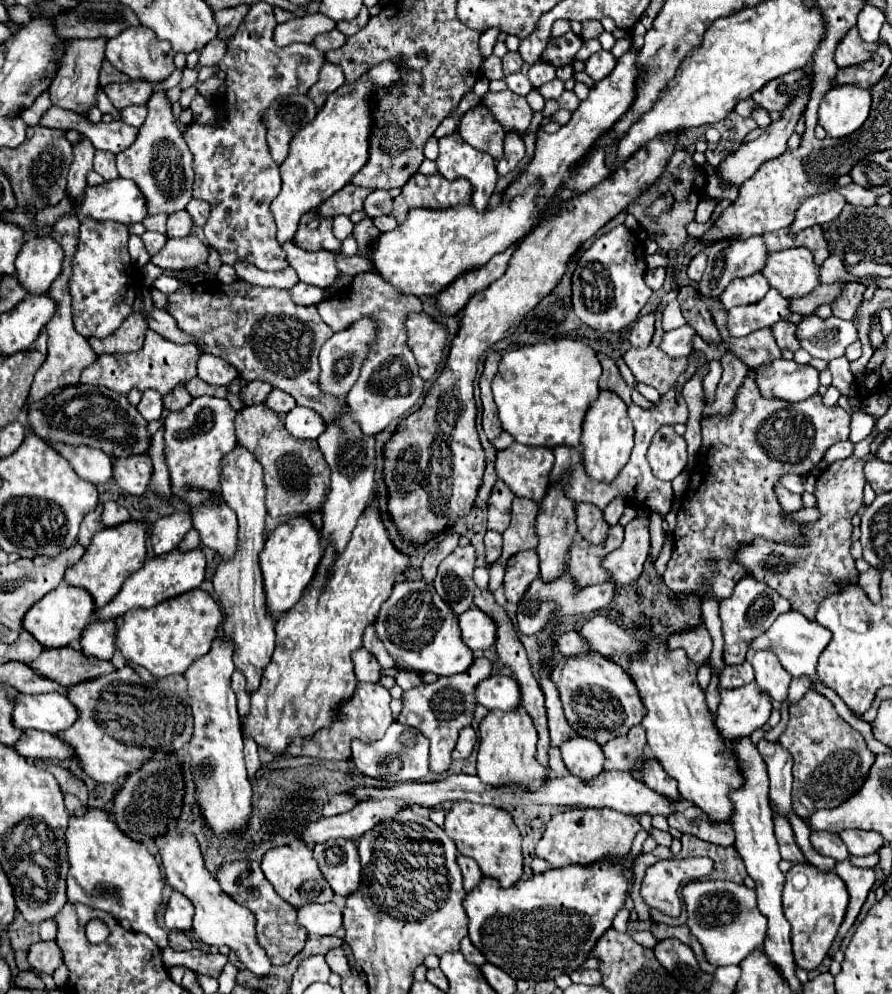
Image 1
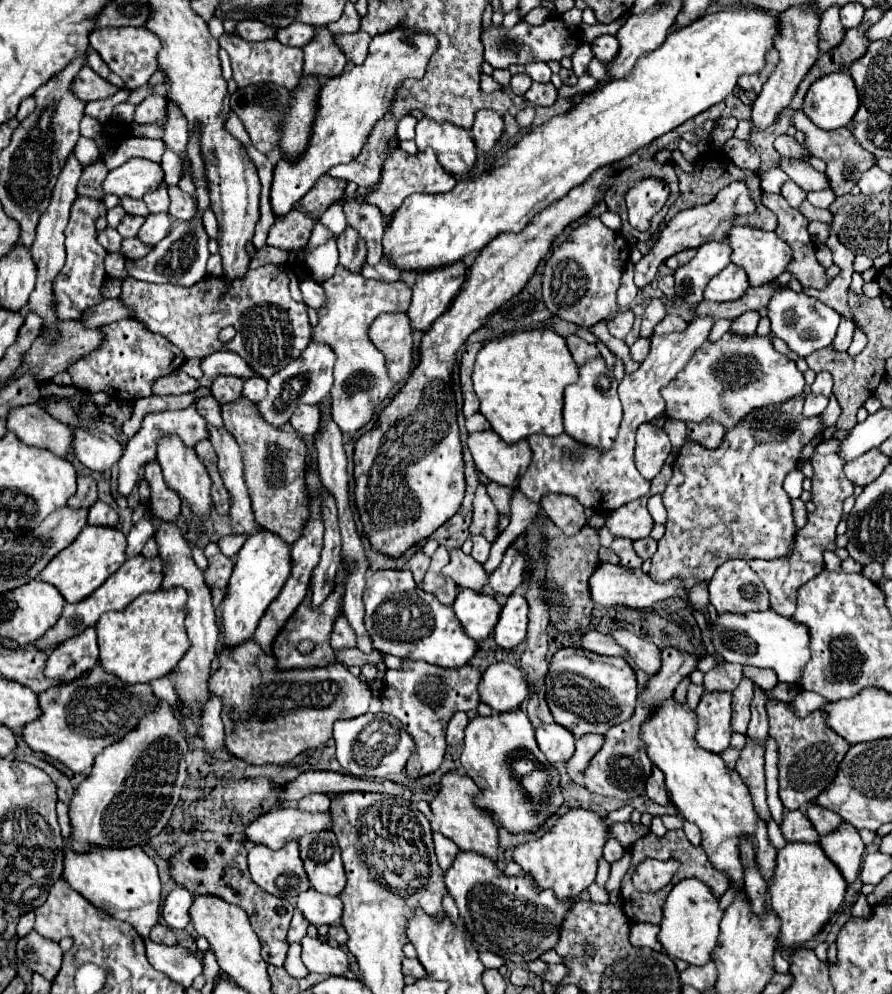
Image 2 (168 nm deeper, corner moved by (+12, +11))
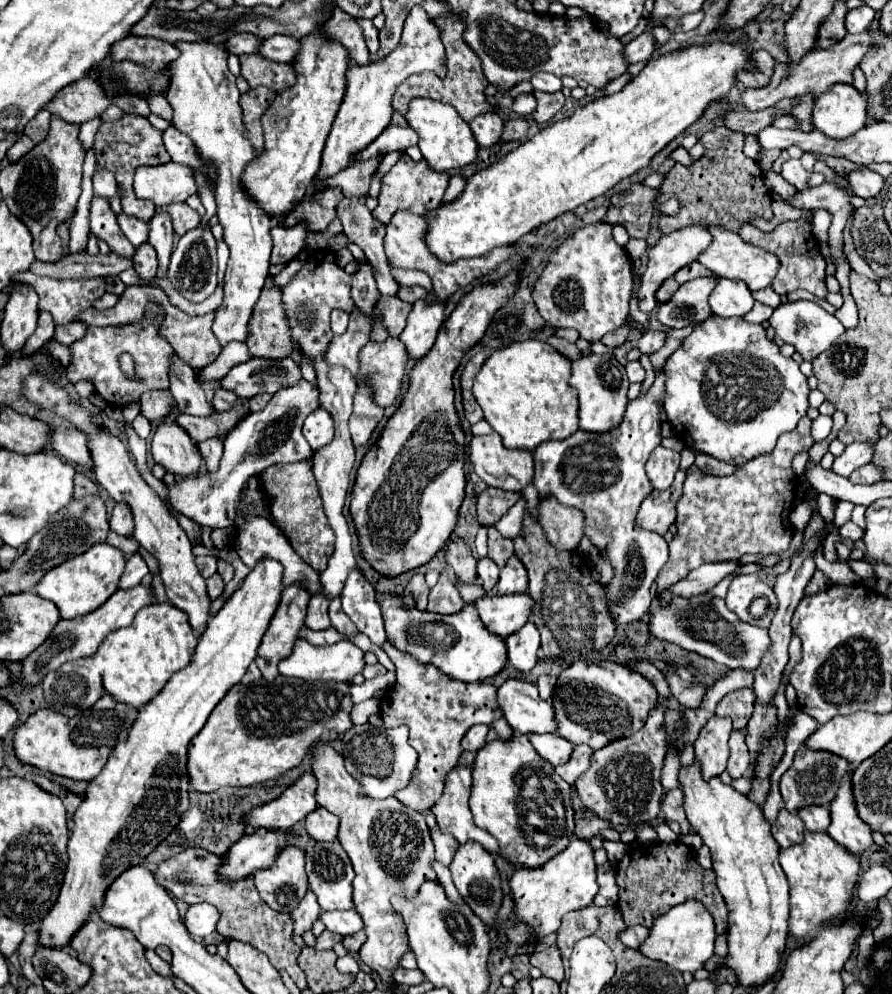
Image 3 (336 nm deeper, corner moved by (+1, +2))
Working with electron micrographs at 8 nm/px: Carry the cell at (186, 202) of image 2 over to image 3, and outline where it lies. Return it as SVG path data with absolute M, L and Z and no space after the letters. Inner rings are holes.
M175 203L175 205L167 205L167 207L157 207L157 209L167 209L171 213L177 235L185 235L187 231L199 227L199 223L201 223L201 217L187 203Z

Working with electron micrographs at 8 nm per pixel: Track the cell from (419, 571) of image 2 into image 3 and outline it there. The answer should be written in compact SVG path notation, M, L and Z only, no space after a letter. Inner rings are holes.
M413 575L411 581L405 587L405 593L413 593L415 603L419 605L419 609L427 607L427 595L429 595L429 587L425 583L425 575Z

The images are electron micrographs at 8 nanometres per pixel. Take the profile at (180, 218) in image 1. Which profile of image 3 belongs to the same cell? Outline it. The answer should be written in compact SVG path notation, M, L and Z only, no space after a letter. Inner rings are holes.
M143 243L143 245L135 251L133 261L135 261L135 271L137 271L139 277L141 277L141 285L147 285L147 283L155 277L157 265L159 265L155 247L153 247L151 243Z

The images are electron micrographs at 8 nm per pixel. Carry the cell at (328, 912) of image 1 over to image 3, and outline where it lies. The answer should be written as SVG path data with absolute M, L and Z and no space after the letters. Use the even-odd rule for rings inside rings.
M351 909L351 911L325 911L319 915L319 919L323 921L323 925L329 931L333 931L341 937L353 935L359 929L363 929L363 921L355 909Z

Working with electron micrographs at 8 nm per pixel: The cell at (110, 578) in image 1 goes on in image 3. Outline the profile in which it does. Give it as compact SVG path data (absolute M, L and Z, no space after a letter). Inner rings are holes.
M97 543L87 553L83 553L83 557L73 557L71 561L65 561L63 565L51 569L51 573L47 573L35 587L35 593L43 599L53 601L59 607L63 619L75 619L95 611L119 589L119 579L123 575L125 563L127 557L119 549L107 543Z

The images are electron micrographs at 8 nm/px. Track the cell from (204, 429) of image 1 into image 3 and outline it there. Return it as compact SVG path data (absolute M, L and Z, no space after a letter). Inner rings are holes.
M117 503L113 509L113 515L109 519L111 529L119 535L131 535L133 533L133 513L127 503Z

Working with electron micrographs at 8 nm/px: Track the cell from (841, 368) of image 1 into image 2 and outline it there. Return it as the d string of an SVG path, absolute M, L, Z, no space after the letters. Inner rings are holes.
M820 372L814 380L814 384L810 386L810 390L814 394L822 394L822 396L830 396L832 394L832 376L828 376L828 372Z

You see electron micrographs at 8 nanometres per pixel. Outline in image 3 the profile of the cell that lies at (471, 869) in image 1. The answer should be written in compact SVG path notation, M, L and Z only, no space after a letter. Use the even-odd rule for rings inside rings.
M431 829L431 835L433 835L433 843L435 843L435 859L441 865L449 867L455 857L455 851L459 849L459 843L455 841L455 837L445 835L439 829Z

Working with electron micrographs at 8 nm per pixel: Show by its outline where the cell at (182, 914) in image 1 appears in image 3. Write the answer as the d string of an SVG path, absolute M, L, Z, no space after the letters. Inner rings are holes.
M197 903L187 909L185 927L193 937L207 937L209 933L215 931L217 919L219 919L219 911L213 905Z

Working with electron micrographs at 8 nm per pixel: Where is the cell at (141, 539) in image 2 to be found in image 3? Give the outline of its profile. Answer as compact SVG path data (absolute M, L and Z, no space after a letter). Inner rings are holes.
M133 553L133 555L129 557L127 567L125 567L125 573L123 573L121 581L119 581L119 589L129 589L129 587L133 587L133 585L139 585L141 579L143 579L147 573L149 573L149 569L147 569L147 563L145 563L143 555L141 555L141 553Z

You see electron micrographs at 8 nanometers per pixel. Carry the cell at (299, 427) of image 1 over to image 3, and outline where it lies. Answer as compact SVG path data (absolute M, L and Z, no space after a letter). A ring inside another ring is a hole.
M317 409L315 413L311 413L307 419L305 419L305 425L303 425L303 435L305 439L309 441L309 445L315 449L327 445L333 437L333 421L331 421L331 415L325 411L325 409Z

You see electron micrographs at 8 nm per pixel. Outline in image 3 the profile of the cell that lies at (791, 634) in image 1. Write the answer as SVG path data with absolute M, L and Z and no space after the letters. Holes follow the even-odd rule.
M711 593L695 595L691 599L677 597L677 601L673 601L667 609L661 609L657 603L653 603L649 631L659 639L671 641L687 651L709 657L715 663L727 665L729 669L755 671L765 653L769 653L771 649L769 629L741 621L739 617L735 617L733 611L727 609L723 599L713 597Z

